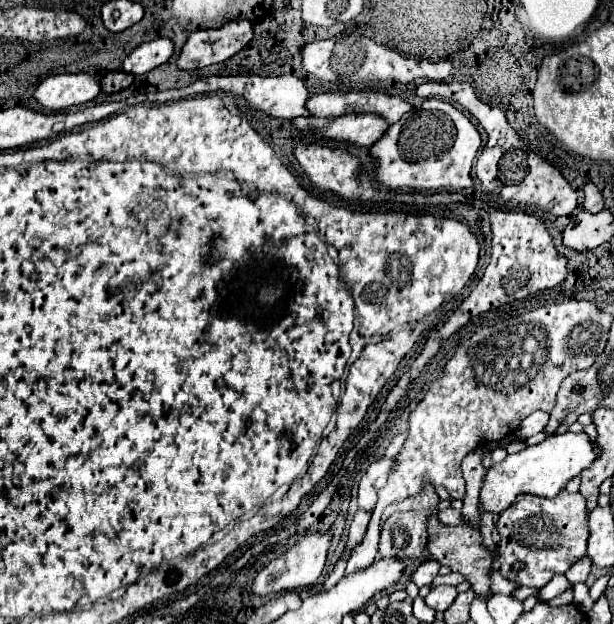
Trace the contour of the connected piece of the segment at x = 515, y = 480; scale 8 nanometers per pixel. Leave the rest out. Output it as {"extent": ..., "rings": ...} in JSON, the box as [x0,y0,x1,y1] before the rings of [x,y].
{"extent":[479,431,597,515],"rings":[[[567,431],[561,435],[551,435],[539,445],[531,445],[521,453],[509,455],[503,463],[491,465],[485,475],[485,483],[481,487],[479,507],[499,515],[521,493],[531,493],[531,495],[551,499],[567,485],[567,481],[581,475],[581,471],[585,467],[593,465],[595,459],[597,459],[595,443],[589,439],[589,435],[585,431],[583,433],[569,433]]]}

